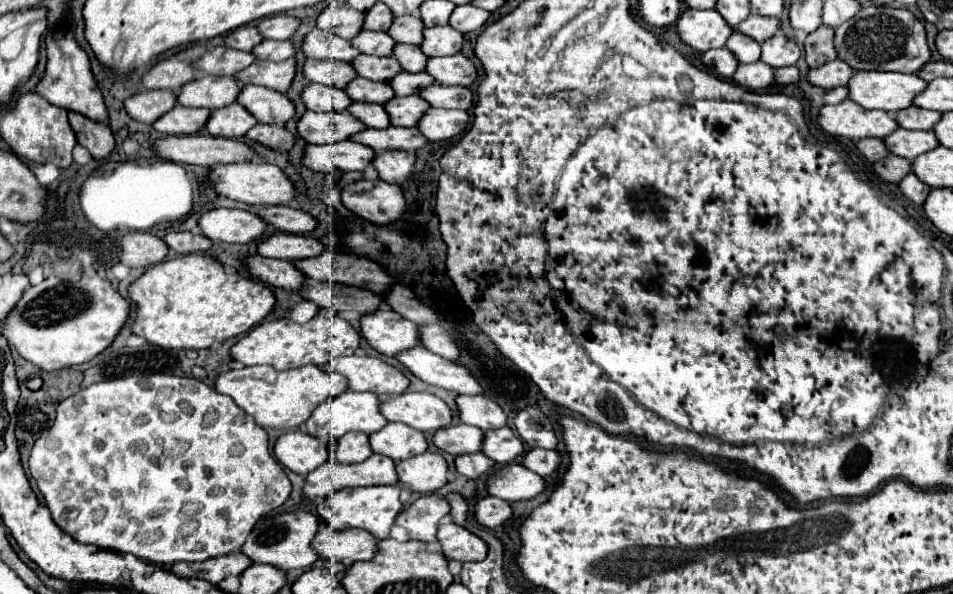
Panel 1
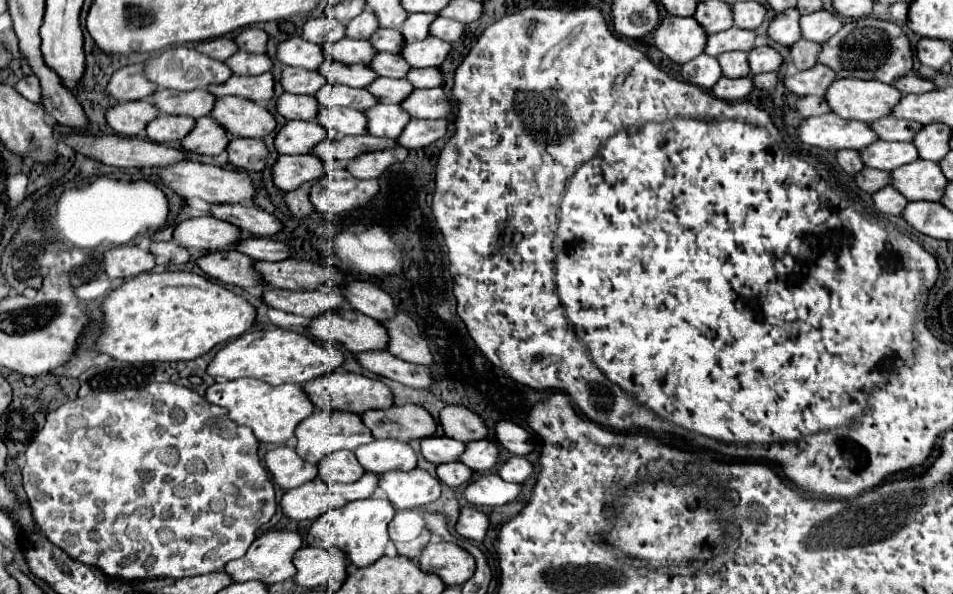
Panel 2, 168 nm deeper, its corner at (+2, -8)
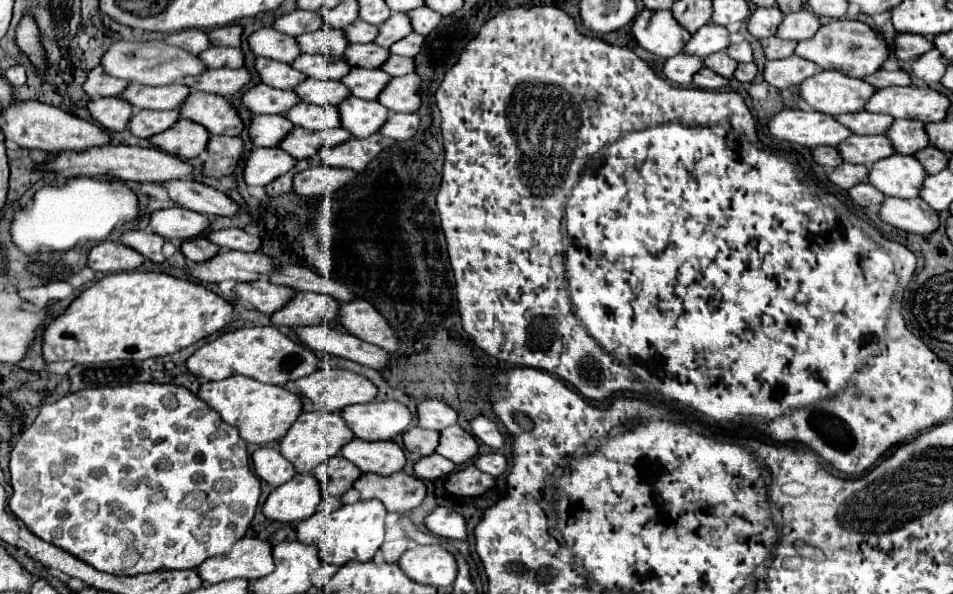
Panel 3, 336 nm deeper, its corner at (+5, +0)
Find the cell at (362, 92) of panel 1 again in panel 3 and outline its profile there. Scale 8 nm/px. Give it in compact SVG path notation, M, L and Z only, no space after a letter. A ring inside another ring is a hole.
M307 78L305 82L301 82L297 88L295 88L297 96L303 100L303 102L311 102L311 104L317 104L317 102L323 102L321 106L337 106L341 104L345 98L349 98L349 88L343 84L343 82L333 82L333 80L313 80L313 78Z

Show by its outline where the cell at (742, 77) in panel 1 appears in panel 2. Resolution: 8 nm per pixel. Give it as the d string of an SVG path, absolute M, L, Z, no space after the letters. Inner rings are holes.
M752 76L744 78L720 78L716 86L712 86L712 94L722 100L740 100L752 90Z

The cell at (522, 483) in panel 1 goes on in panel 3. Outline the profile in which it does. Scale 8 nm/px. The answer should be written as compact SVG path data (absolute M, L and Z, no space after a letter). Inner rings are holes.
M469 464L467 468L449 474L449 478L445 482L447 492L453 496L461 496L461 498L483 496L493 486L495 486L495 478L491 474L477 470L475 464Z

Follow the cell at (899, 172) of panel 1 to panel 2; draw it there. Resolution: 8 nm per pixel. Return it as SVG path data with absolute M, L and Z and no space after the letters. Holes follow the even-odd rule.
M864 168L854 176L854 182L858 184L860 190L872 194L872 192L876 192L876 190L890 184L890 174L880 172L880 170L872 170L872 168Z

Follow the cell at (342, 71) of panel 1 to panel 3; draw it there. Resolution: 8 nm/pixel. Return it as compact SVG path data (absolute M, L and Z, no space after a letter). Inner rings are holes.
M257 58L255 68L261 76L261 82L273 86L273 88L289 88L293 90L297 84L301 84L307 76L299 70L293 70L291 64L269 60L269 58Z

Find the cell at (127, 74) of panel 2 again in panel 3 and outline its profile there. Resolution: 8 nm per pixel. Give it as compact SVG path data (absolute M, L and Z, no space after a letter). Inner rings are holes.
M101 66L93 68L87 74L87 82L83 84L83 90L91 98L101 98L101 96L119 96L125 90L127 82L121 78L113 78L101 70Z

